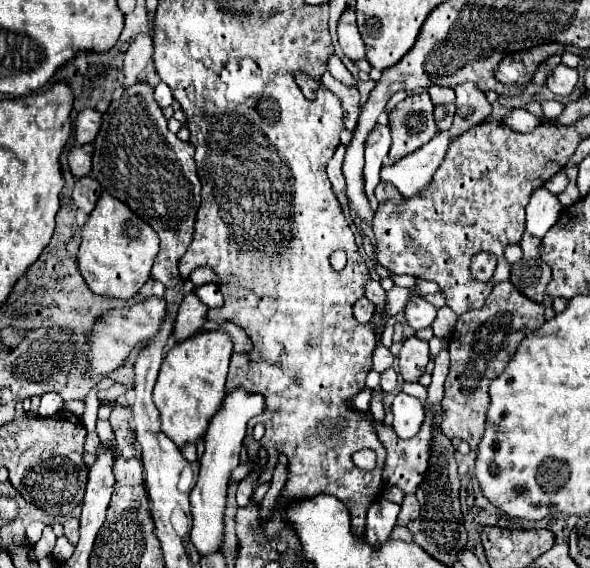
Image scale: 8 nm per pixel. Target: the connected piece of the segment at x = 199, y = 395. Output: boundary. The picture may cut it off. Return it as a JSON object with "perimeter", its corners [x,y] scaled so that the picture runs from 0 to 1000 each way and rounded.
{"perimeter":[[[378,579],[341,583],[331,593],[297,604],[269,650],[269,664],[259,685],[259,706],[273,727],[276,762],[303,787],[331,780],[347,766],[354,738],[371,724],[381,695],[381,667],[388,632],[395,625],[392,593]]]}

